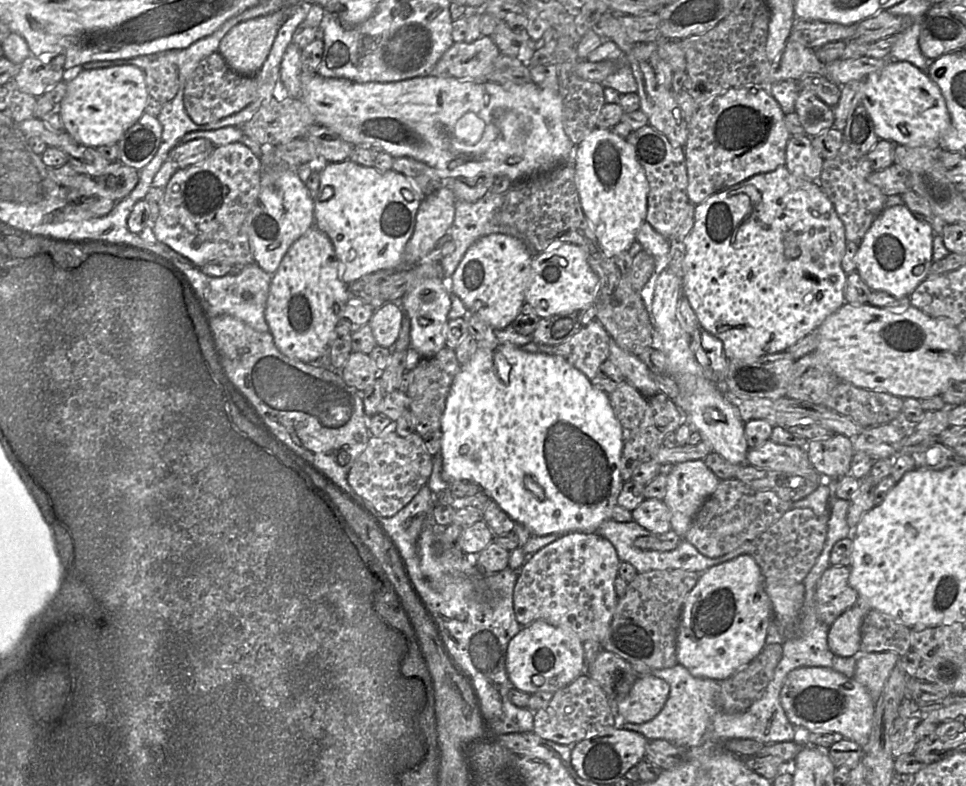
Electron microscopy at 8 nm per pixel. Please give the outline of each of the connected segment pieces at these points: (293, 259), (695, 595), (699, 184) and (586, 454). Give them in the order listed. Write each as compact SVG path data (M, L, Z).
M316 226L291 245L272 276L265 311L274 343L281 353L305 363L314 363L327 355L334 331L349 301L349 284L343 281L344 271L345 265L339 261L332 241Z
M750 554L740 555L700 574L682 609L677 634L677 660L694 677L724 680L753 661L766 646L768 628L773 621L771 601L765 591L766 578Z
M757 85L727 89L702 105L688 123L688 137L684 146L689 202L697 206L711 195L754 175L785 167L786 146L791 134L784 118L785 113L767 87Z
M499 341L498 344L479 343L479 347L477 348L471 360L461 367L460 372L454 379L449 395L447 397L446 407L441 418L440 430L442 432L440 450L440 454L443 460L441 471L442 479L447 483L451 483L456 480L473 480L477 482L482 487L482 490L490 497L490 499L494 500L499 505L499 507L504 512L506 512L516 523L520 523L526 526L532 533L532 535L543 536L549 534L567 534L571 532L595 533L595 530L600 524L602 524L606 520L611 519L612 509L617 505L617 499L624 484L621 476L620 465L627 433L622 428L614 414L609 395L603 392L601 389L597 388L593 384L593 382L589 380L581 371L570 365L562 357L555 354L529 353L522 350L520 347L517 347L508 342Z

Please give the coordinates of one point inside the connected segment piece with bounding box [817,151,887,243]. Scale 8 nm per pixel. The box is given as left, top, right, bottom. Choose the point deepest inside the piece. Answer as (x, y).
(844, 180)

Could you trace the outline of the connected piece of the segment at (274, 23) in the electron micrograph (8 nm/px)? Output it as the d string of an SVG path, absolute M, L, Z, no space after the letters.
M284 6L278 11L240 22L221 40L218 52L235 72L254 76L264 64L277 33L286 20L294 14L296 6Z

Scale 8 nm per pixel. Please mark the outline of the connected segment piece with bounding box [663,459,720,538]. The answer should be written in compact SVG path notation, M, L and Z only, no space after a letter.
M704 459L681 462L671 467L667 473L666 495L663 501L671 513L671 529L678 536L685 536L695 515L717 489L719 482L720 479L706 466Z

